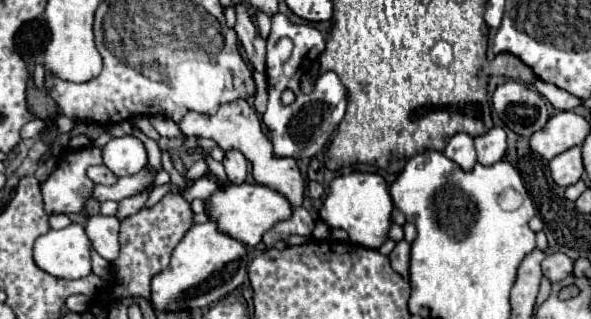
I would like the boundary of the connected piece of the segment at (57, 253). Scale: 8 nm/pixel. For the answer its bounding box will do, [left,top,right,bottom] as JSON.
[34,223,92,279]

